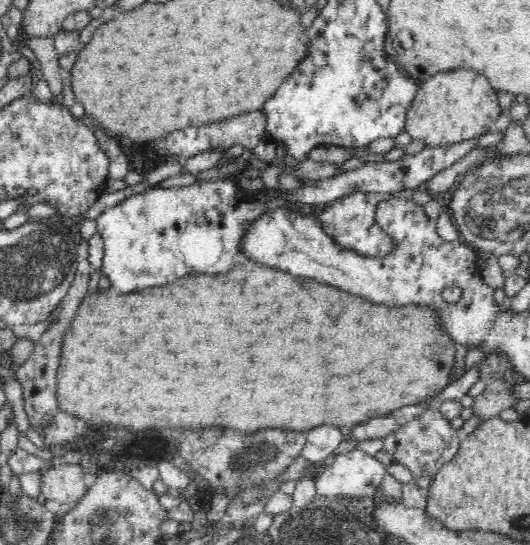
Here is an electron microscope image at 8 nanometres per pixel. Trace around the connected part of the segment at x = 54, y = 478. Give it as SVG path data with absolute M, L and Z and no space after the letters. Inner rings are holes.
M80 464L48 469L43 475L41 493L50 501L59 501L68 509L77 504L88 489L84 483L84 472Z

